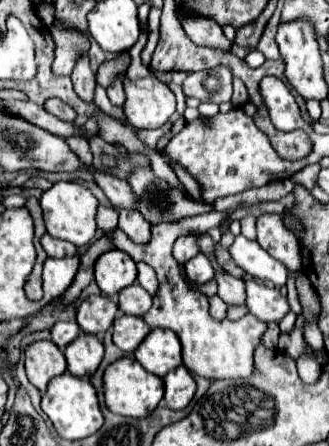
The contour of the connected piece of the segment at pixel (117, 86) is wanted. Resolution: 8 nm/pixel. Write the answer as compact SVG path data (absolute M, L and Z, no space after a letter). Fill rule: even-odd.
M119 78L107 88L107 94L109 94L109 100L111 100L115 106L123 106L123 102L125 102L125 92L123 92L123 82L121 82Z

